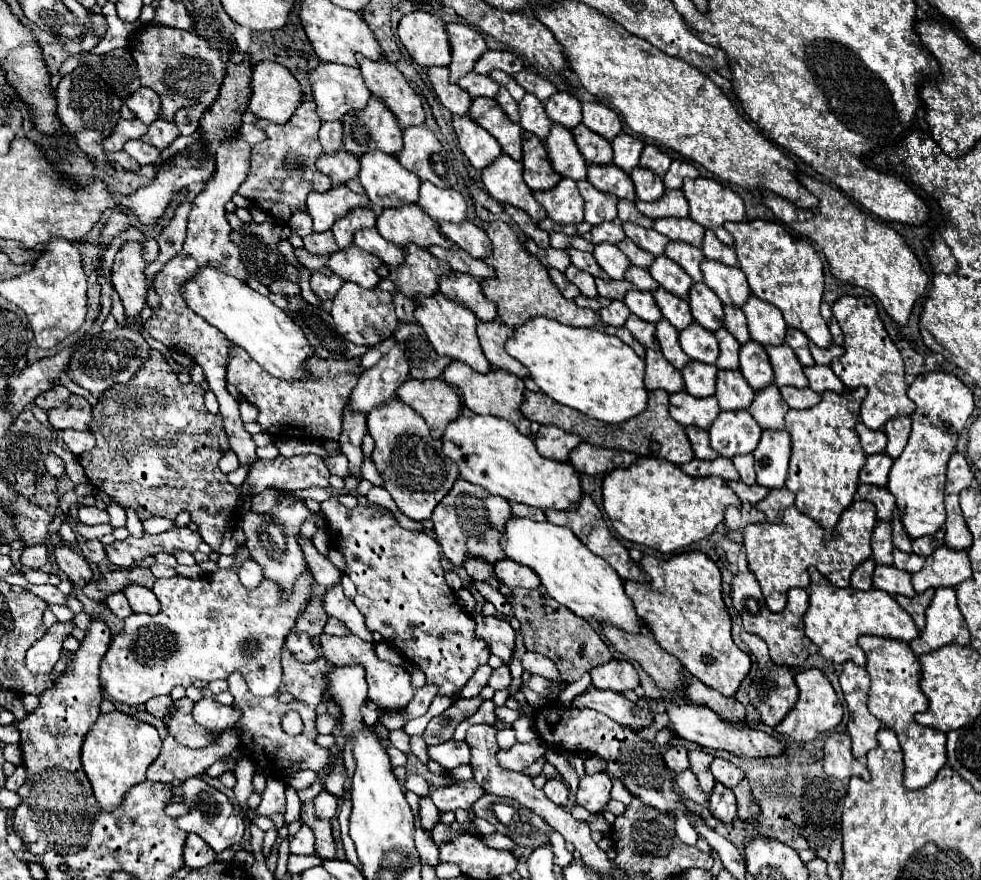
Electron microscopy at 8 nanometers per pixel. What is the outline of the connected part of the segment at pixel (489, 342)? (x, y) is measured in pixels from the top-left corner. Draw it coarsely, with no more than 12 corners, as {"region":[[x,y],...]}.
{"region":[[479,321],[477,335],[487,361],[517,377],[527,369],[505,349],[513,329],[501,321]]}

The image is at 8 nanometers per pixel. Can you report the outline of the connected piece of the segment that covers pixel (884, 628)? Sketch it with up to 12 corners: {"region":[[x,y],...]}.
{"region":[[809,567],[807,637],[829,663],[867,659],[861,635],[919,631],[885,591],[839,589]]}

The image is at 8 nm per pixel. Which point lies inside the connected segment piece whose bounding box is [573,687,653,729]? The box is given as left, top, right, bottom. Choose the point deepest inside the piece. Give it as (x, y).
(613, 704)

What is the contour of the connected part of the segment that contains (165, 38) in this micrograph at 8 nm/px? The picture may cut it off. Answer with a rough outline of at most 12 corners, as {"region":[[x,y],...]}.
{"region":[[145,27],[129,49],[161,117],[217,99],[225,67],[195,33]]}

